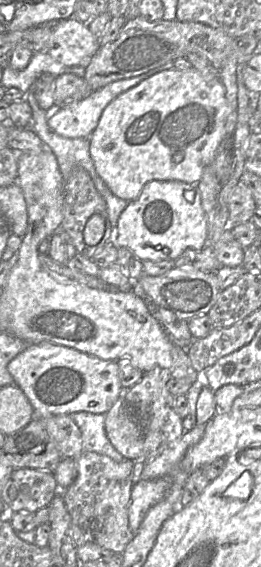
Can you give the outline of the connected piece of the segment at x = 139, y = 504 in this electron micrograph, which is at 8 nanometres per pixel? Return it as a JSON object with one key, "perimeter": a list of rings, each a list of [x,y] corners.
{"perimeter":[[[165,476],[153,480],[139,480],[133,484],[128,505],[128,523],[136,533],[149,509],[163,500],[172,486],[172,478]]]}

